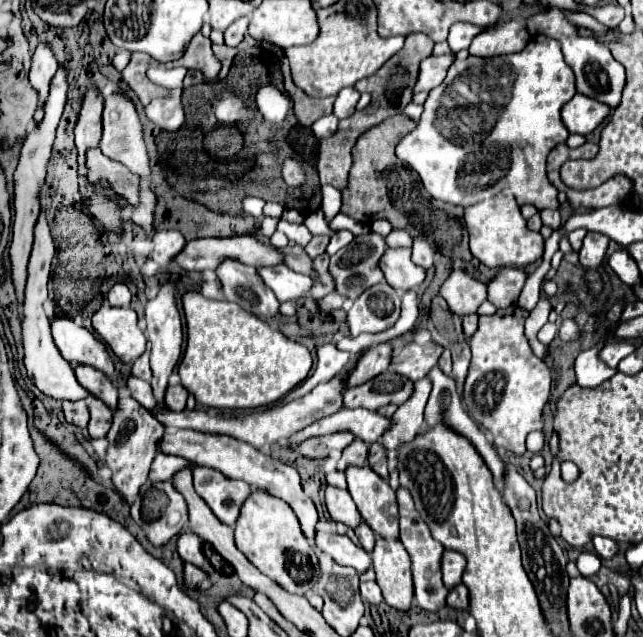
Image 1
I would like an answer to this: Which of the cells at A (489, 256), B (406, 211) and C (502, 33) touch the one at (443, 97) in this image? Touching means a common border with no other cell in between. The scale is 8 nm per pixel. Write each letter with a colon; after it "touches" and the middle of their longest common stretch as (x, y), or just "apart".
A: touches (494, 197)
B: touches (408, 165)
C: touches (501, 55)

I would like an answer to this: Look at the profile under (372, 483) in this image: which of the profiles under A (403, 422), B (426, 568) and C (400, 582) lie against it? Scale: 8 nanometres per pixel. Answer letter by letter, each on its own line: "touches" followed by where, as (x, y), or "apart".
A: apart
B: touches (397, 513)
C: touches (387, 537)

